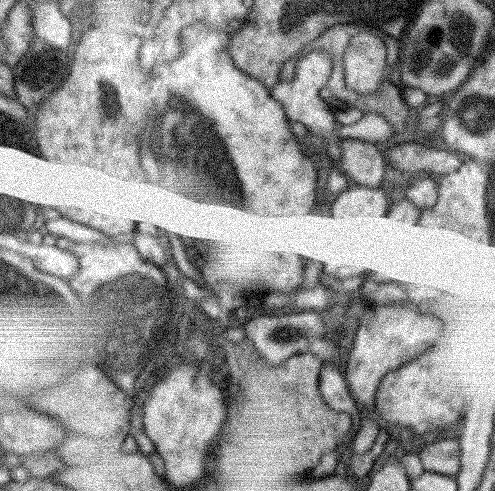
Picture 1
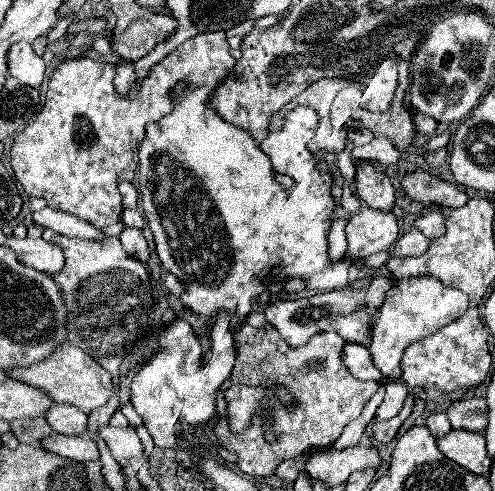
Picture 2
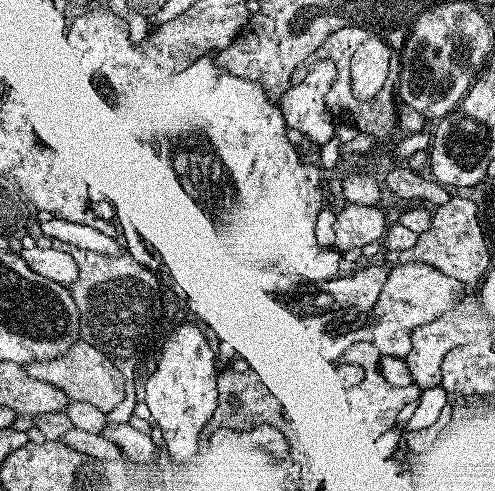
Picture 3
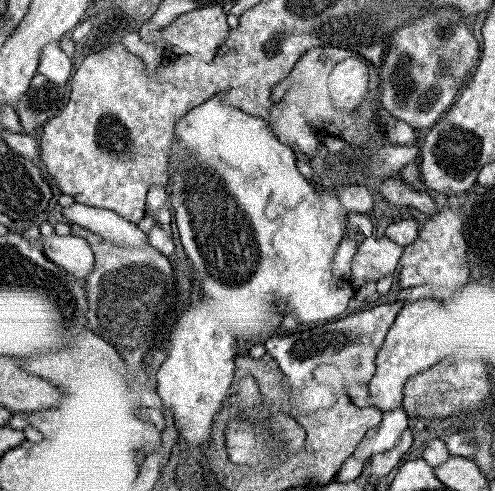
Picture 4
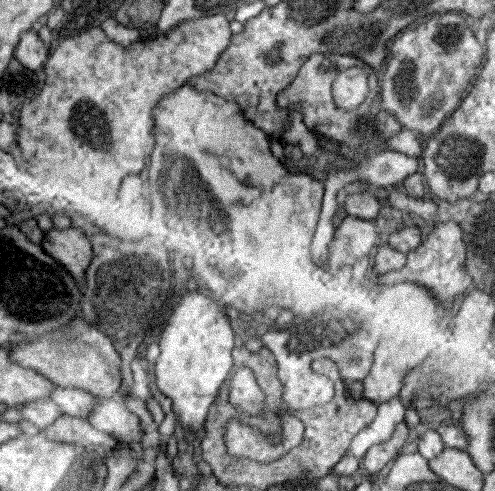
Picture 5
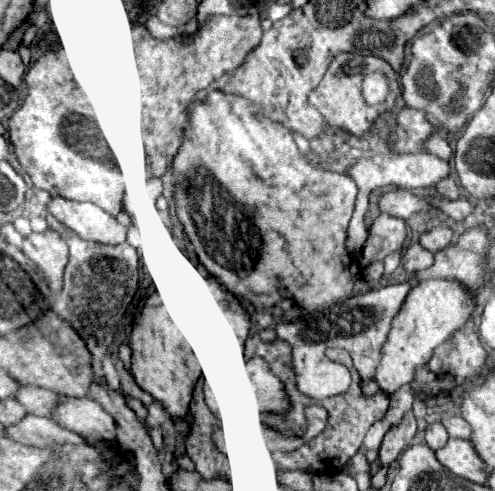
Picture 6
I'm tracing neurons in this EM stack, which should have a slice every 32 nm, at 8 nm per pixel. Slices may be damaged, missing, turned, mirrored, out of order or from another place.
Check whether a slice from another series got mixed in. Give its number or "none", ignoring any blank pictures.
none

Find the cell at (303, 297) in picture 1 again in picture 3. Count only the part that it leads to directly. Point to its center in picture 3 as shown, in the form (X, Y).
(233, 185)

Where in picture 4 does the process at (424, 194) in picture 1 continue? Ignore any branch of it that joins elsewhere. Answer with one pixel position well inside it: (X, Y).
(404, 232)

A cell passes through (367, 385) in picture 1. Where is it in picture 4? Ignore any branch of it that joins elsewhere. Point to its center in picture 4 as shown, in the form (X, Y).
(425, 332)

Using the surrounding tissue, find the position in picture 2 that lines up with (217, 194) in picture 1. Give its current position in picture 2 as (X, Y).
(206, 245)

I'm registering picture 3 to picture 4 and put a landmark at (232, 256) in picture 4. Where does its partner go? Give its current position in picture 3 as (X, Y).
(219, 219)

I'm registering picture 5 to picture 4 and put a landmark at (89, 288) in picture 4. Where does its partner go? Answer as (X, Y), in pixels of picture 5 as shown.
(86, 280)

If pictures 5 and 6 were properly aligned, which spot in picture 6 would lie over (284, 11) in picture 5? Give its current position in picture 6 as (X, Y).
(312, 10)

